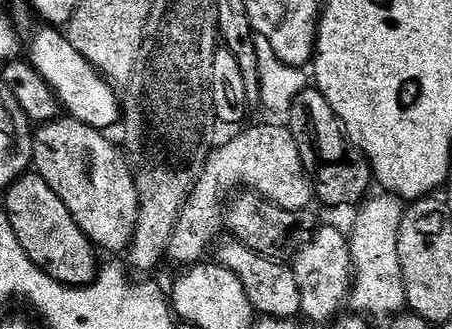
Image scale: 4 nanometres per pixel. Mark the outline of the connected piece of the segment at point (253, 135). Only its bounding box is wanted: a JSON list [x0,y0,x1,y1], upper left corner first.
[173,123,313,259]

